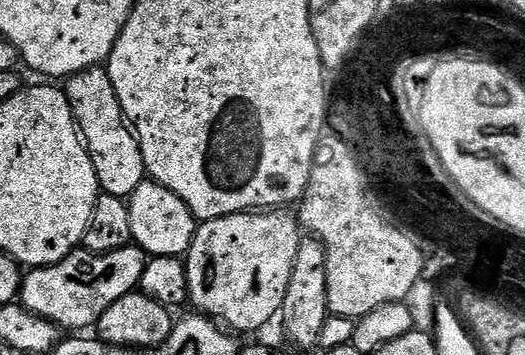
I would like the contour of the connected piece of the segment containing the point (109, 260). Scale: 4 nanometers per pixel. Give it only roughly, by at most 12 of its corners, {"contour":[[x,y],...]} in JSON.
{"contour":[[133,243],[30,269],[21,304],[62,331],[97,326],[141,286]]}

